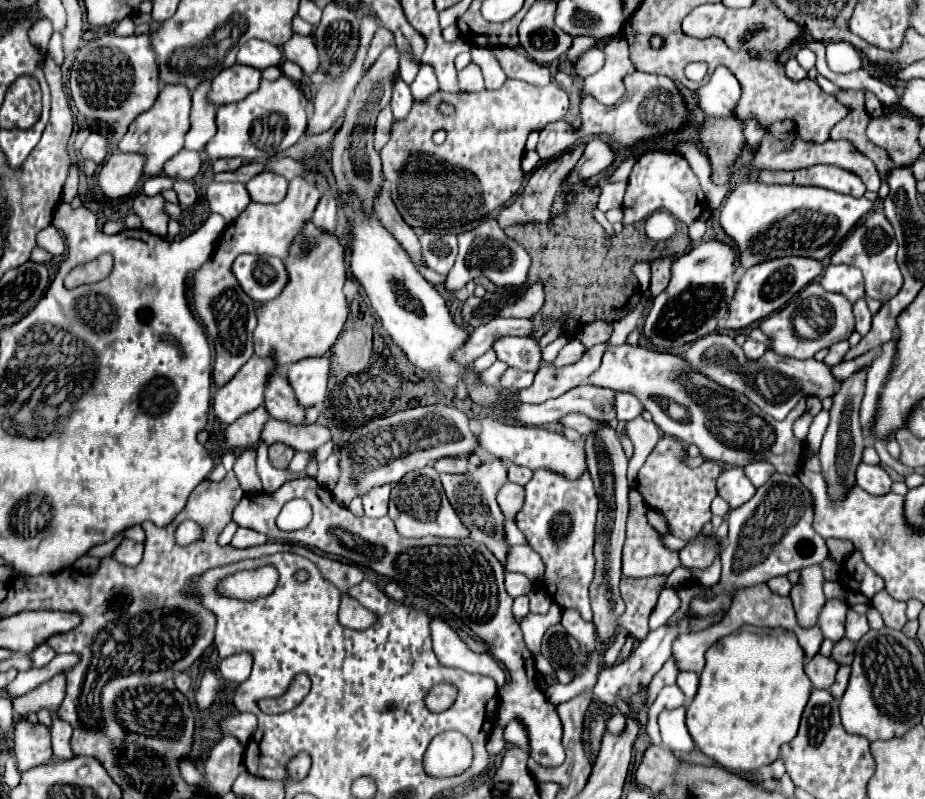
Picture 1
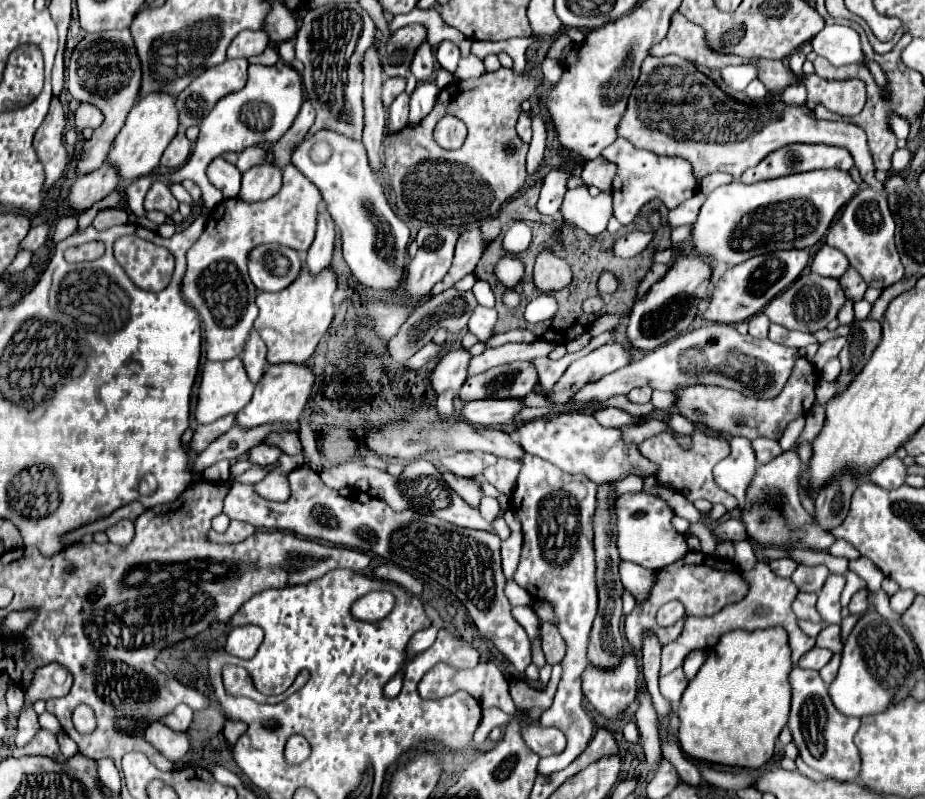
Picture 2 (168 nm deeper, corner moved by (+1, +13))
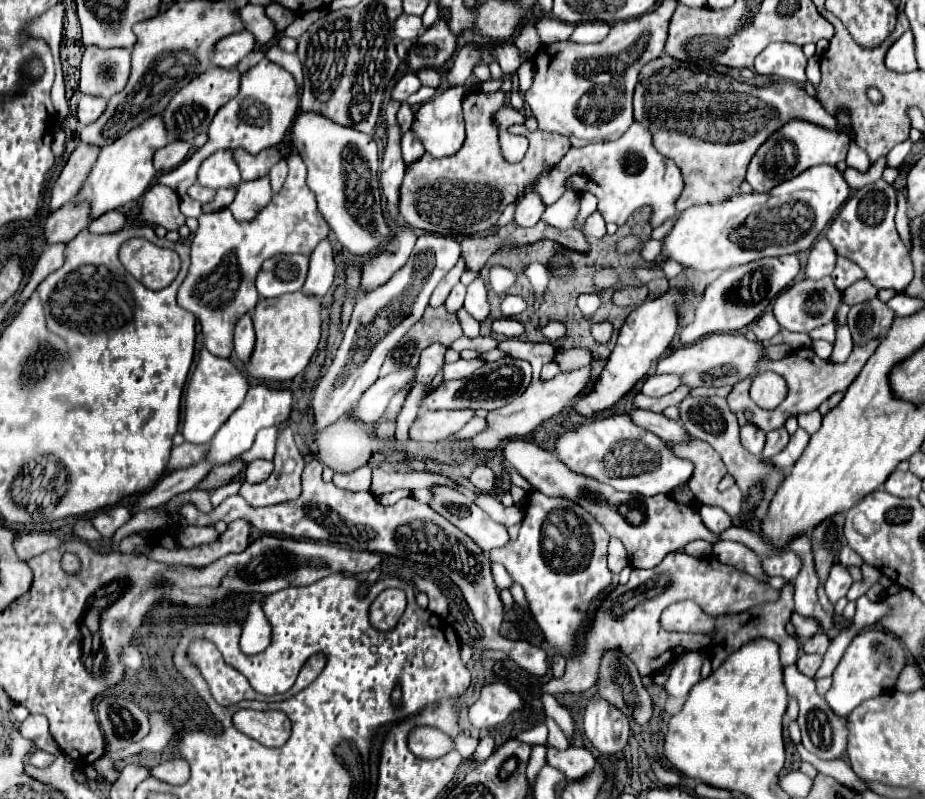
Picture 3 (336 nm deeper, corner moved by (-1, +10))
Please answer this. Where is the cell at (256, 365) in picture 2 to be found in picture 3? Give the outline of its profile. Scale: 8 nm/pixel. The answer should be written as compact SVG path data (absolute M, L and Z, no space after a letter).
M247 313L245 317L239 317L239 321L235 325L233 349L235 349L237 357L245 363L245 361L249 361L253 347L255 347L255 331L253 331L253 323L251 323L251 313Z

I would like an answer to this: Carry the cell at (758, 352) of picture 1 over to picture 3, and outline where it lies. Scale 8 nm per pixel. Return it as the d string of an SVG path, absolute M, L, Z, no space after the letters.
M767 309L767 311L765 311L761 317L757 317L757 321L753 321L753 325L751 325L751 331L757 335L759 341L771 339L773 335L777 335L779 329L781 329L781 327L779 327L777 319L773 317L773 311L771 311L771 309Z

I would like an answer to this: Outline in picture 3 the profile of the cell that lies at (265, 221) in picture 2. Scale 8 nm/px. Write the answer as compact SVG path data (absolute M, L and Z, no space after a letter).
M299 155L287 157L289 175L283 189L249 223L237 223L229 209L203 213L199 229L191 243L191 267L177 291L177 303L191 311L203 327L205 347L217 357L229 357L233 351L233 327L237 319L255 309L259 293L255 279L261 263L281 253L309 255L329 235L329 225L317 209L315 195L305 183L305 163Z

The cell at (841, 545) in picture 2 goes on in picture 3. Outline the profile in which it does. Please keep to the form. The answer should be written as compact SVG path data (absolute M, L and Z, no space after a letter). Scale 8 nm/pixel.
M843 547L841 553L839 553L839 563L861 567L861 565L863 565L863 559L861 559L861 557L851 549L851 547Z

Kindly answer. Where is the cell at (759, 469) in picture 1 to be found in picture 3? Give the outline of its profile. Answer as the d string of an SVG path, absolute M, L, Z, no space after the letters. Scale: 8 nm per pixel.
M785 427L769 431L767 433L767 443L765 443L765 449L763 449L763 457L777 455L779 451L783 451L787 447L787 443L789 443L789 433L787 433Z

